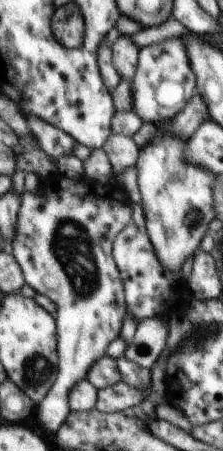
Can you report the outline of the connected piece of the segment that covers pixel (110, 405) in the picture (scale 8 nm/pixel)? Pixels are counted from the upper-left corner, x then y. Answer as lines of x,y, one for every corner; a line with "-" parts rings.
126,382
116,383
98,390
95,408
106,413
132,411
132,407
140,406
148,394
149,391
134,389

